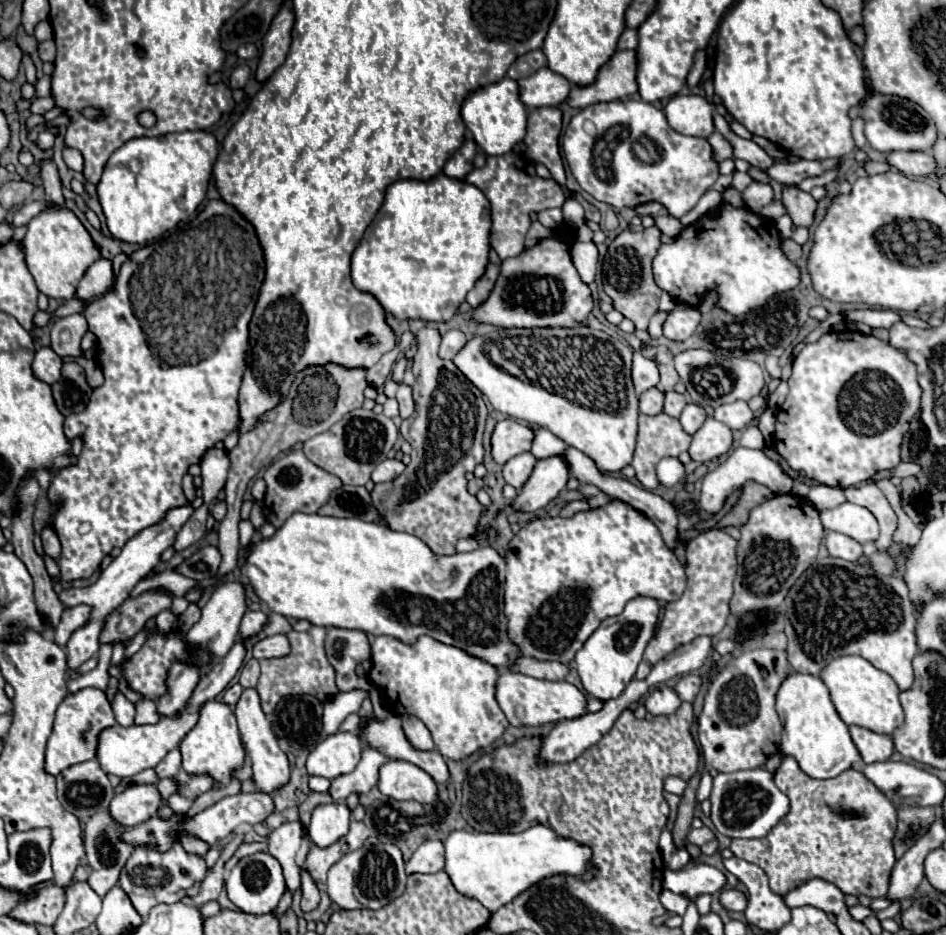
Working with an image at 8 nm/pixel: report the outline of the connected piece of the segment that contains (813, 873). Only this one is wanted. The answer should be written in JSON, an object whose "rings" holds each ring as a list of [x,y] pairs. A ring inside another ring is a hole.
{"rings":[[[785,756],[779,770],[775,772],[775,784],[783,794],[789,796],[791,812],[765,838],[731,840],[731,846],[729,846],[731,852],[737,858],[743,858],[747,862],[761,866],[769,876],[771,890],[779,896],[783,896],[785,890],[793,888],[801,880],[809,880],[809,878],[823,878],[835,884],[843,894],[853,894],[853,896],[863,894],[869,898],[885,896],[889,890],[891,870],[897,862],[895,850],[893,850],[897,808],[861,772],[853,768],[831,780],[813,780],[799,768],[799,764],[791,756]]]}

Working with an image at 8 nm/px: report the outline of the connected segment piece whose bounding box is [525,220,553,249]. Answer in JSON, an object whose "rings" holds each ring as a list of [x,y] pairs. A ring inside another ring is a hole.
{"rings":[[[538,220],[531,223],[525,239],[525,249],[532,248],[539,240],[553,235],[552,230],[544,227]]]}

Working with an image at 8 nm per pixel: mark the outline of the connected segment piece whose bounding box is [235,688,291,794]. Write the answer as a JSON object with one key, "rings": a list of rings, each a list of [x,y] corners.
{"rings":[[[251,688],[243,690],[243,696],[235,706],[235,716],[237,716],[237,722],[239,722],[241,740],[247,748],[247,754],[249,754],[251,762],[253,762],[253,780],[255,780],[257,790],[263,790],[265,794],[275,794],[277,790],[281,790],[283,786],[289,784],[291,766],[289,766],[289,760],[287,760],[285,752],[279,748],[275,734],[271,732],[271,726],[269,726],[265,714],[261,710],[261,704],[259,704],[259,694],[255,690],[251,690]]]}

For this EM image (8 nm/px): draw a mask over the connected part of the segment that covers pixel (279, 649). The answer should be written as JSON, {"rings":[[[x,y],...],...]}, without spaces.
{"rings":[[[277,634],[277,636],[269,636],[261,642],[257,642],[253,646],[253,656],[257,660],[265,660],[265,658],[283,658],[291,654],[291,644],[287,642],[285,636]]]}

